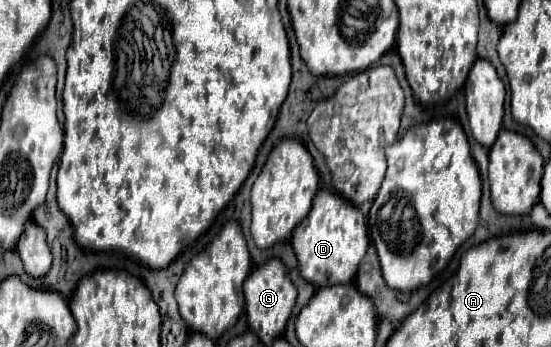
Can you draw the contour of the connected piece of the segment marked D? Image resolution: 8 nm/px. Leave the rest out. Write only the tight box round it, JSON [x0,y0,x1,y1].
[291,189,369,287]

